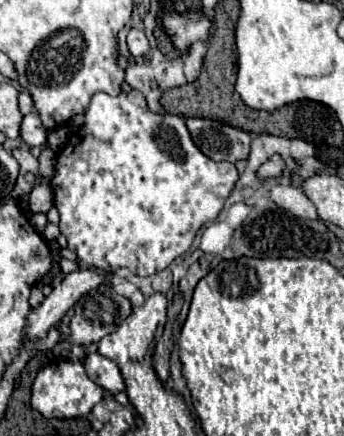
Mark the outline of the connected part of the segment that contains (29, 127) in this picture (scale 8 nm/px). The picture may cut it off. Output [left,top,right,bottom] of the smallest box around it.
[21,111,47,147]

